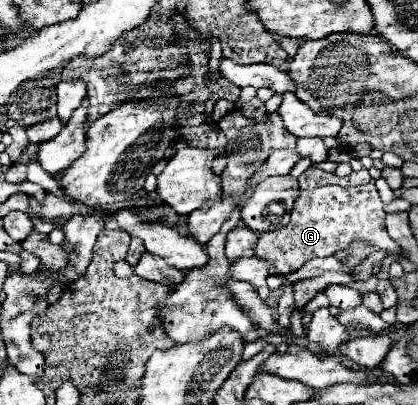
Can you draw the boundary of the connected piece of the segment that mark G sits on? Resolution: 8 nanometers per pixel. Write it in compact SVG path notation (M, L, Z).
M374 181L360 187L316 187L300 193L286 227L274 229L270 233L260 233L256 257L268 261L282 277L300 269L314 257L332 257L334 253L348 249L348 245L354 245L354 241L372 245L374 249L388 249L388 255L402 257L401 249L387 234L385 221L386 212Z

